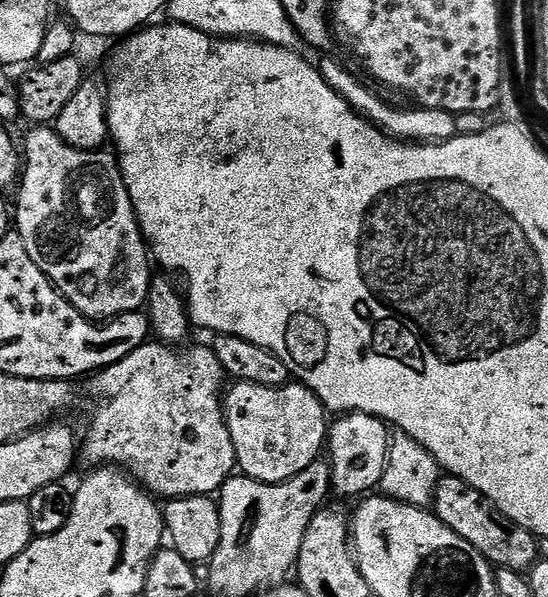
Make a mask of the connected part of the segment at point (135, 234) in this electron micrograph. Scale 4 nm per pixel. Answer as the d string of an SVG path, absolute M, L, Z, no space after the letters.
M35 125L31 130L33 132L25 138L24 144L22 140L22 175L18 181L20 193L17 194L16 200L14 196L14 228L15 231L20 233L22 242L26 242L26 254L30 254L30 258L34 258L34 262L38 262L38 266L46 274L46 278L51 280L52 285L84 316L104 322L109 318L121 316L123 312L141 311L147 305L148 295L152 289L154 279L152 268L154 269L154 264L150 259L150 249L143 234L140 232L140 224L136 221L136 211L132 205L130 194L126 190L126 182L120 172L117 157L108 150L98 152L78 150L74 146L67 144L56 133L55 127L52 126Z

